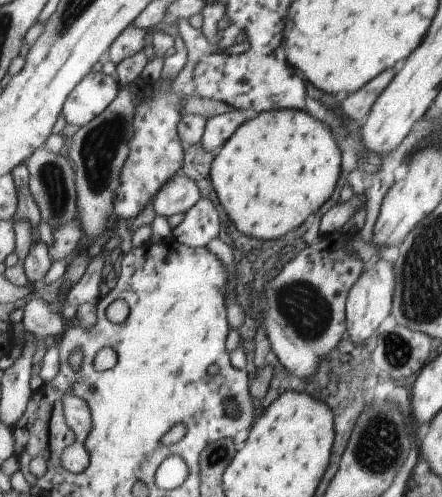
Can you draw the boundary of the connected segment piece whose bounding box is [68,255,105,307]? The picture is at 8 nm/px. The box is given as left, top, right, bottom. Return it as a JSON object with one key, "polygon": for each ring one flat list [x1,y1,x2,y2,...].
{"polygon":[[97,255,92,258,83,278,68,292,68,303,78,307,85,303,97,305,101,301,99,290,101,290,103,268,105,268,105,256]]}

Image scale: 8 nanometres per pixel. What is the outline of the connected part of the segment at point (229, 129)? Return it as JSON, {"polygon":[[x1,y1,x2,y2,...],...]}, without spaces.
{"polygon":[[239,109,210,118,200,139,204,150,215,154,245,121,245,114]]}

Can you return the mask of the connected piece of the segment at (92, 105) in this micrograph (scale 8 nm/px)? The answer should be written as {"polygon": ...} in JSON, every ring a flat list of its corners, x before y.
{"polygon":[[95,68,73,89,64,104,65,122,84,127,98,117,120,93,117,76,107,75]]}

